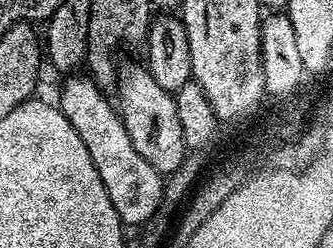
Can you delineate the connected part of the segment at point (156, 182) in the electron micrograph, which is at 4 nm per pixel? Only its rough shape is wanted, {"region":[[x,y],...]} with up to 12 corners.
{"region":[[86,74],[57,103],[128,228],[149,221],[164,176]]}

